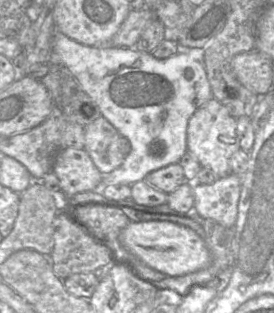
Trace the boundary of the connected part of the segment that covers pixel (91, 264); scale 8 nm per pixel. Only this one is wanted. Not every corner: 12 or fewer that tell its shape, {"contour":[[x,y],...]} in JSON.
{"contour":[[61,212],[49,256],[61,280],[110,267],[107,250]]}

